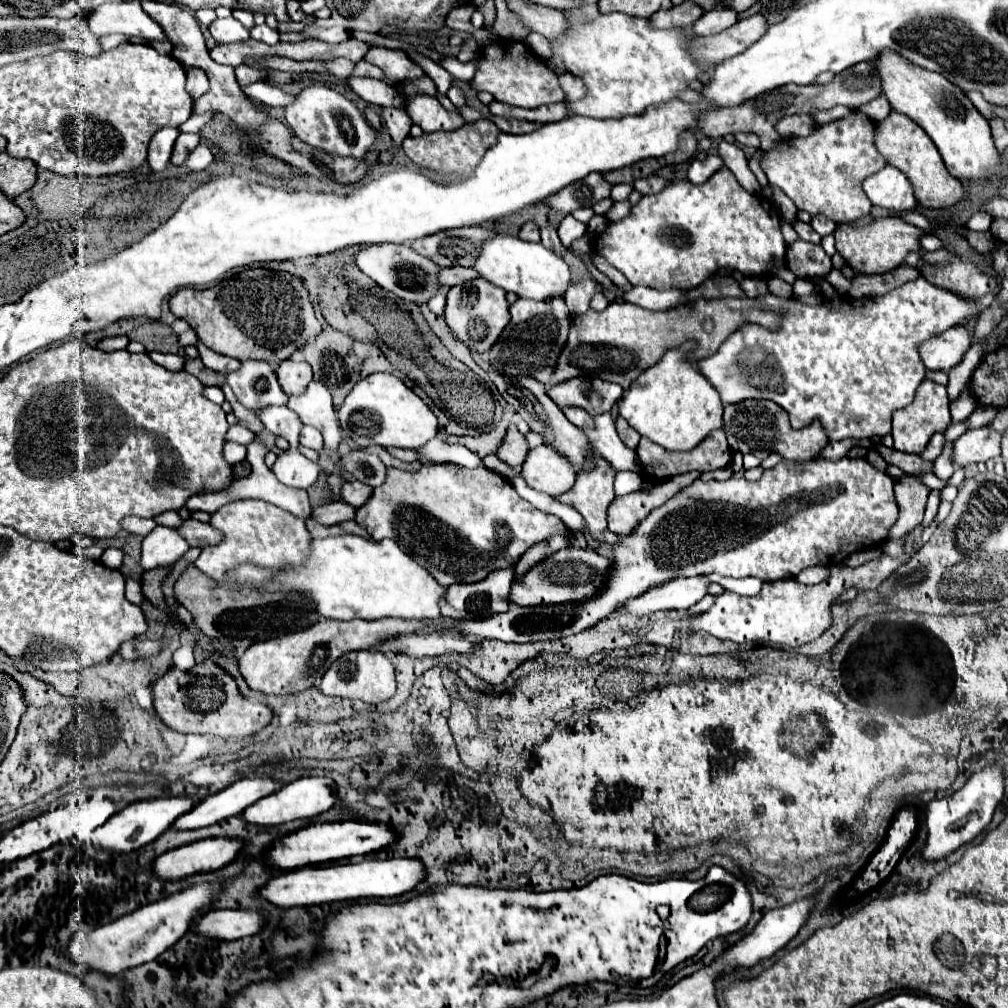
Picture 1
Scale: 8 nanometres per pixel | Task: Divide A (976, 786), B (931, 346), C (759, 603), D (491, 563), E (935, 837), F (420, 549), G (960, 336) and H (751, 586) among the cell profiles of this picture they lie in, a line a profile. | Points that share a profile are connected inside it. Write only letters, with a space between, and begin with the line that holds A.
A E
B G
C
D F
H

